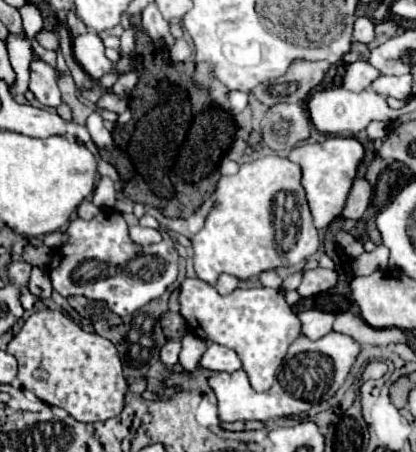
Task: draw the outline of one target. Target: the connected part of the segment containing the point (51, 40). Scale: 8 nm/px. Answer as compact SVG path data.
M41 29L37 35L35 35L35 39L46 49L49 51L59 51L59 35L55 33L55 31L45 31L45 29Z

